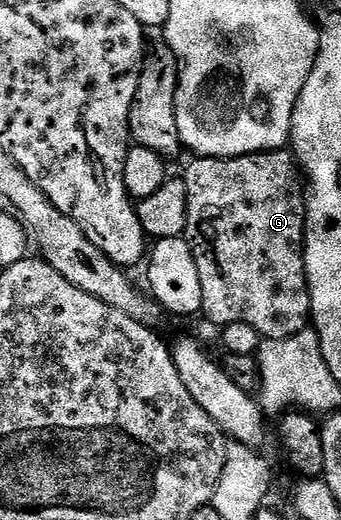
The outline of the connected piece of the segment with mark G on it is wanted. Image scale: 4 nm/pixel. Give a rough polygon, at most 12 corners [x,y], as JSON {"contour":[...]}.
{"contour":[[294,154],[192,160],[202,314],[308,330]]}

